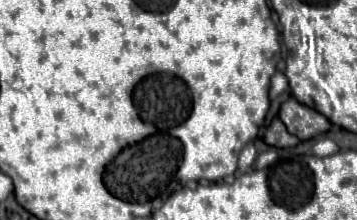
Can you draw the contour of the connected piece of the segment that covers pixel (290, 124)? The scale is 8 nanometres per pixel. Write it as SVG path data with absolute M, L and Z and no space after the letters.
M289 97L281 105L279 119L285 123L289 133L299 137L301 141L303 139L313 139L313 137L317 137L321 133L327 133L331 129L331 123L329 123L327 117L323 117L315 109L309 109L305 105L301 105L293 97Z

